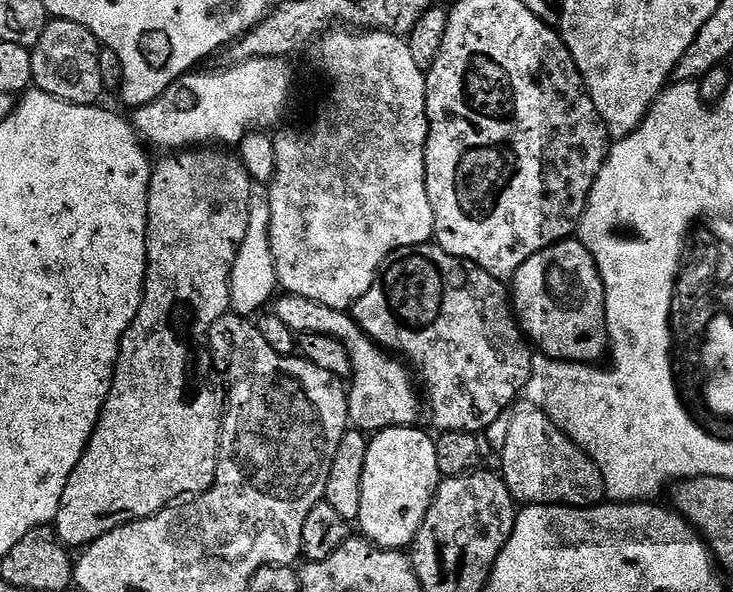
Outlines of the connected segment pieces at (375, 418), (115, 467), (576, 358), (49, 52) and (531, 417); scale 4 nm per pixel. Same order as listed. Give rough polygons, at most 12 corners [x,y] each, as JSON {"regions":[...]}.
{"regions":[[[277,295],[297,337],[329,336],[350,354],[348,419],[375,434],[419,421],[409,365],[351,314]],[[156,160],[148,273],[54,521],[80,550],[210,490],[208,331],[254,182]],[[579,238],[522,262],[520,331],[548,359],[609,355],[604,283]],[[49,19],[32,49],[35,87],[99,105],[101,47],[78,22]],[[541,408],[511,413],[498,472],[524,506],[593,508],[596,463]]]}

